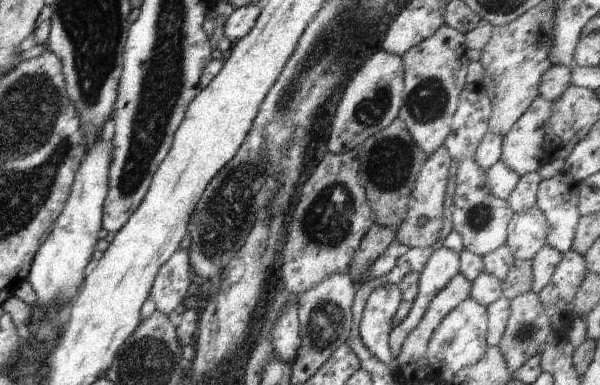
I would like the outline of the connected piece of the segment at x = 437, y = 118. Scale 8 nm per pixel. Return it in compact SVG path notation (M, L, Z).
M445 24L402 57L404 84L398 118L403 120L415 146L426 158L434 154L451 133L459 94L463 86L467 85L465 76L470 64L467 50L465 35Z

